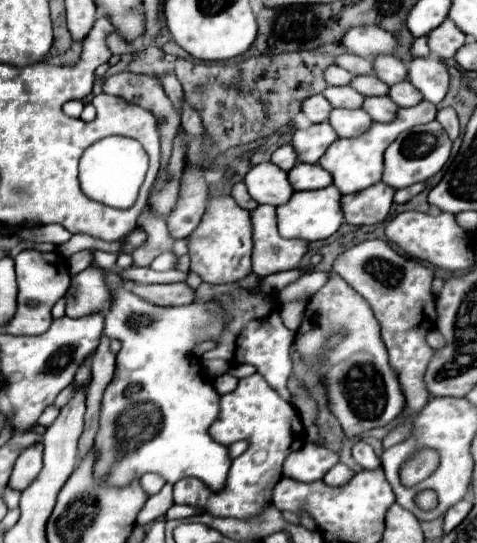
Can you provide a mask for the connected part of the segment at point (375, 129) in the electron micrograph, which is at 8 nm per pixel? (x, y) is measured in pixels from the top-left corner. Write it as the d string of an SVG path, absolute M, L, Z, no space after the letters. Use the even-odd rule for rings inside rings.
M422 101L420 105L402 109L402 117L396 117L392 123L372 123L370 131L366 131L360 137L352 137L352 139L336 139L330 149L324 153L324 157L320 159L320 165L330 171L334 175L334 185L344 193L356 193L362 191L370 185L376 185L382 179L382 171L384 171L384 151L386 147L404 131L412 129L414 125L422 125L422 123L430 123L436 117L436 107L428 101Z

